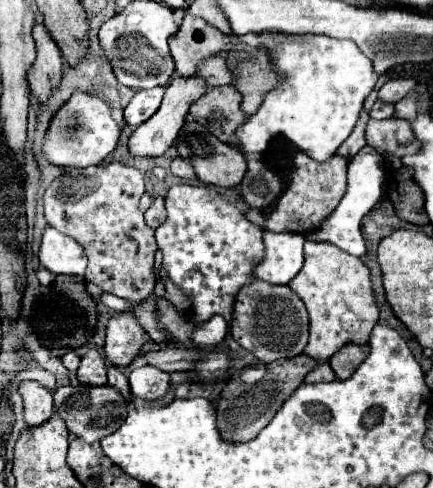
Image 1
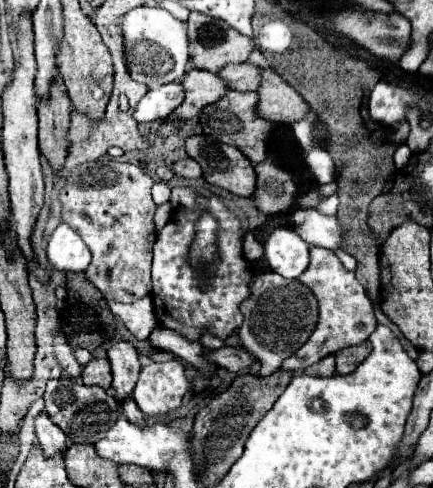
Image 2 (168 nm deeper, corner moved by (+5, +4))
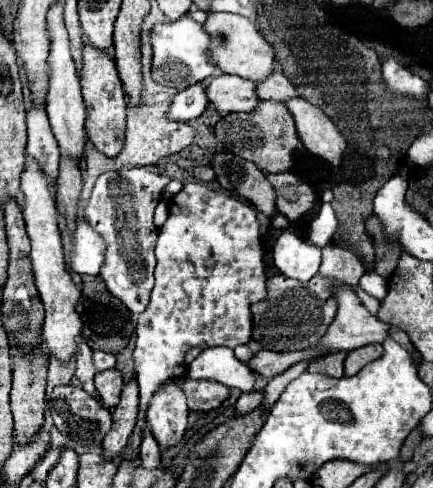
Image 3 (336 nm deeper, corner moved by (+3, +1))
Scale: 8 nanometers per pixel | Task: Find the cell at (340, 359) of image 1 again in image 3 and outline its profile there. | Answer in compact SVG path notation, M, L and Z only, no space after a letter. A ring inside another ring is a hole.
M368 344L364 348L356 348L348 352L346 362L344 362L344 374L354 376L358 370L362 370L368 362L376 360L382 356L382 344Z

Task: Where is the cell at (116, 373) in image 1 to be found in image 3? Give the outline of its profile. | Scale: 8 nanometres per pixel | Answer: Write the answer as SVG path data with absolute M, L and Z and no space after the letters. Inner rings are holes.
M148 426L142 428L142 442L140 442L140 464L148 470L160 466L160 446L152 438L152 432Z

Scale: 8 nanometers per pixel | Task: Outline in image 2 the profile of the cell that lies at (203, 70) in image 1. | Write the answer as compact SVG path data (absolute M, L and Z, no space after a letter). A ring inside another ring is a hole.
M230 63L218 75L236 91L256 91L260 83L260 67L252 63Z

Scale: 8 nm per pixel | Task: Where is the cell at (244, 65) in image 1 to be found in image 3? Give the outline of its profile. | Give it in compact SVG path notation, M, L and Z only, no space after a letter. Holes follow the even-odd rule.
M290 98L284 104L296 122L298 138L306 150L324 158L332 166L338 166L342 152L346 150L346 142L332 120L304 98Z

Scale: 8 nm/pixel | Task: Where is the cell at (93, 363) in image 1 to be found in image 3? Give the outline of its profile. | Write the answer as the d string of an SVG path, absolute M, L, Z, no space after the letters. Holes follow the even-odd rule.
M110 368L110 370L98 372L94 376L94 386L96 386L96 392L98 392L100 400L108 408L114 408L116 402L120 400L120 390L124 386L124 380L122 380L122 374L118 370Z

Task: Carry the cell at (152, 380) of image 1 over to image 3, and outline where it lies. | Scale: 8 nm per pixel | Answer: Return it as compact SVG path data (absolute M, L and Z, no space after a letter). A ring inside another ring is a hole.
M184 378L166 382L150 398L146 418L160 446L174 446L184 436L188 422L188 406L186 406L186 394L180 386L182 380Z

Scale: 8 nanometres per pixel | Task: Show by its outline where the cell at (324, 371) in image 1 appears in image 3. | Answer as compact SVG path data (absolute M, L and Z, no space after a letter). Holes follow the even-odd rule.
M334 352L334 354L320 356L316 362L308 366L308 372L340 378L344 376L344 358L346 358L346 352Z

